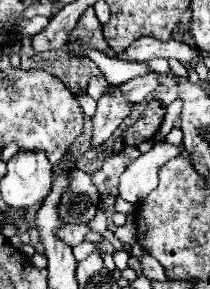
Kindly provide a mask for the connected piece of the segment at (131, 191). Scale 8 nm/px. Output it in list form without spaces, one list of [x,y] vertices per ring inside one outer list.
[[[157,143],[149,153],[135,159],[119,179],[119,197],[139,205],[155,189],[159,167],[167,163],[167,159],[173,159],[179,153],[181,147]]]

